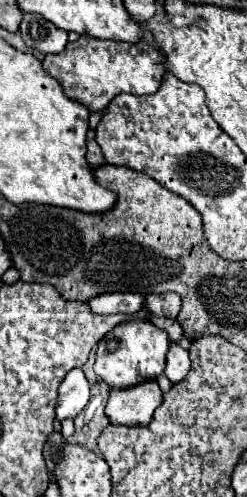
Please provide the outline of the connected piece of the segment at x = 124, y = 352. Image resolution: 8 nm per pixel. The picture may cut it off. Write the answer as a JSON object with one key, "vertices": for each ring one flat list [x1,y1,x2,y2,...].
{"vertices":[[148,320,124,322,110,330,100,342,96,350,94,372,100,380,104,380,110,388,132,388,144,384,148,380,156,380,166,366,166,352,170,348,168,334,156,328]]}

